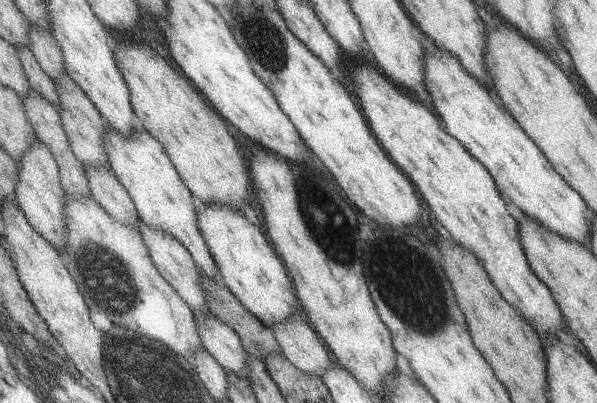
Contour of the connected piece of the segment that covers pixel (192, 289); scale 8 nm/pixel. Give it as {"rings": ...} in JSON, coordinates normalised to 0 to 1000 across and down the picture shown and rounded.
{"rings":[[[243,551],[229,556],[240,603],[245,608],[255,655],[265,667],[271,690],[312,747],[312,754],[323,769],[325,779],[352,777],[333,692],[335,670],[327,658],[320,630],[290,586],[255,566]]]}

